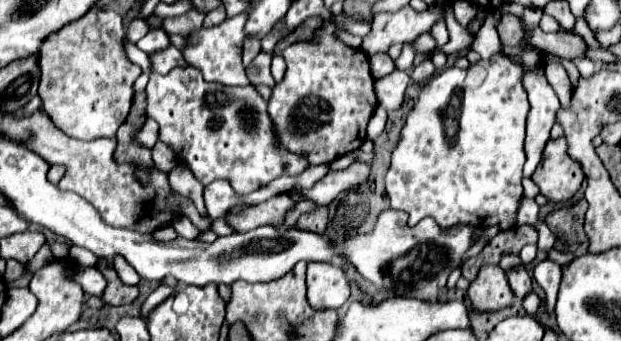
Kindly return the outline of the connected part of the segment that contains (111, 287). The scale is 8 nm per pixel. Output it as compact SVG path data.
M105 258L99 260L97 268L101 270L101 274L103 274L105 280L107 280L107 288L103 290L103 300L105 300L107 304L113 304L113 306L119 306L119 304L131 304L131 302L137 298L137 294L139 294L137 286L123 284L123 282L119 280L115 268L109 266L109 262L107 262Z

